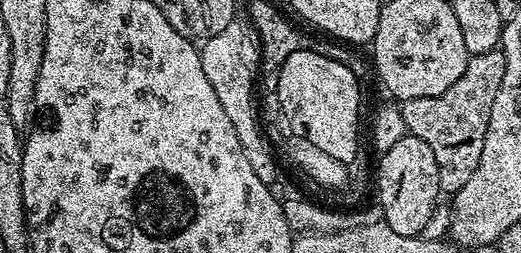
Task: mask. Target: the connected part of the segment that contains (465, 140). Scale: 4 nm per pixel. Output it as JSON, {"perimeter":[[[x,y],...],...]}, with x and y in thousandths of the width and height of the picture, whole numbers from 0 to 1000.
{"perimeter":[[[965,194],[910,213],[898,233],[894,285],[887,285],[887,300],[879,300],[848,379],[818,379],[768,419],[777,518],[802,538],[802,553],[818,553],[831,593],[833,632],[841,632],[845,747],[854,771],[873,775],[887,727],[910,696],[910,664],[917,664],[917,632],[925,632],[940,427],[948,427],[948,379],[956,379],[956,348],[964,348],[969,285]]]}

